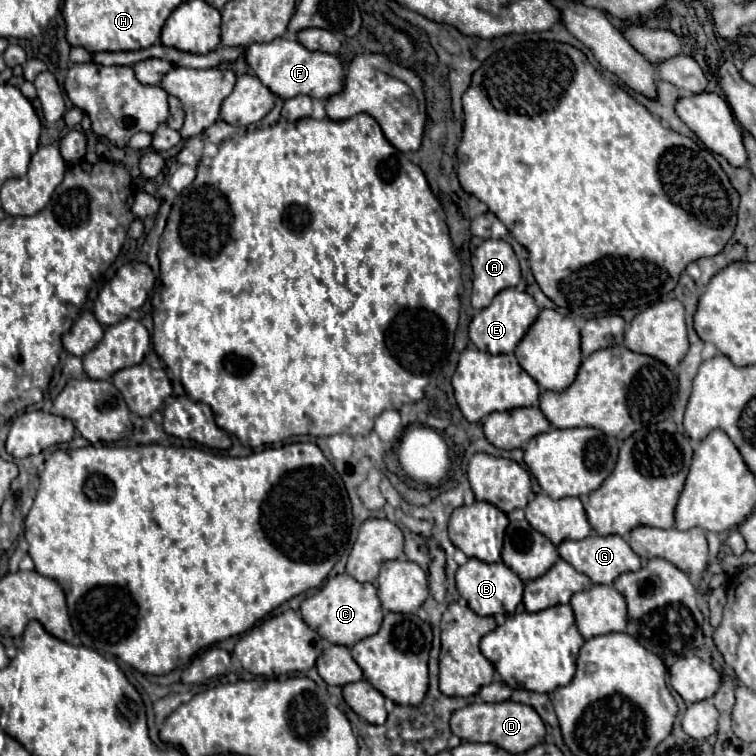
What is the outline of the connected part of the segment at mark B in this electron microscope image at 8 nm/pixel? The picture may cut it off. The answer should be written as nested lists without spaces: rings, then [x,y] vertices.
[[[471,558],[467,564],[463,564],[457,570],[455,580],[457,580],[459,594],[465,596],[469,608],[473,612],[477,612],[479,616],[507,616],[507,614],[513,614],[515,608],[519,606],[521,598],[523,598],[523,582],[503,562],[485,564],[485,562],[479,562],[477,558]]]

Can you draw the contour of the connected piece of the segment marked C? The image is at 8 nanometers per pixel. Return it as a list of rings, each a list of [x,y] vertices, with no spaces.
[[[337,574],[333,578],[327,578],[321,590],[301,602],[301,614],[305,624],[309,624],[309,628],[313,628],[321,638],[331,644],[345,644],[347,648],[355,646],[367,636],[373,636],[383,620],[383,608],[377,598],[375,586],[361,584],[349,574]]]

